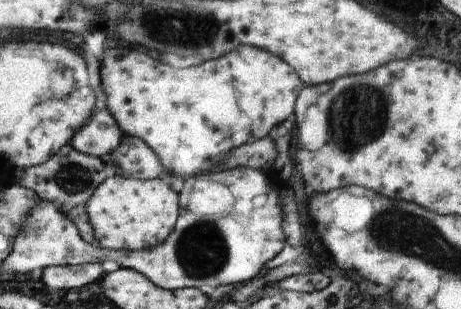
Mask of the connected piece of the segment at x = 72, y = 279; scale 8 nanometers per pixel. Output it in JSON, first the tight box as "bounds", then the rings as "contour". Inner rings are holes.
{"bounds":[43,263,103,289],"contour":[[[100,263],[78,266],[51,266],[43,271],[43,282],[48,289],[83,289],[87,285],[97,285],[103,275]]]}

